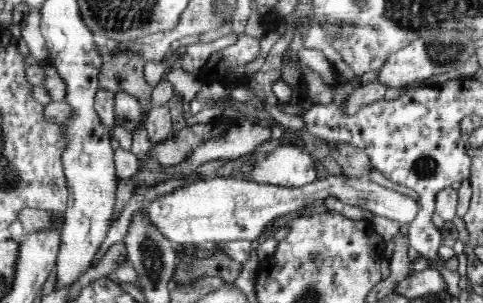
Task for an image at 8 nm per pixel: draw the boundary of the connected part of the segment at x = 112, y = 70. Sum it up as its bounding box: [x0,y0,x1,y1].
[99,50,153,115]

